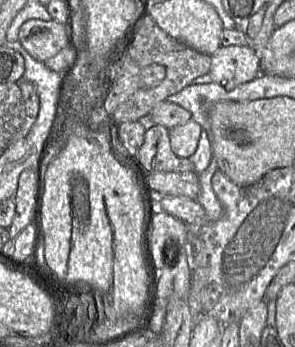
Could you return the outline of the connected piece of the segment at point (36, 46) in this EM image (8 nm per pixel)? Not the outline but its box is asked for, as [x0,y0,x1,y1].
[19,20,69,63]

